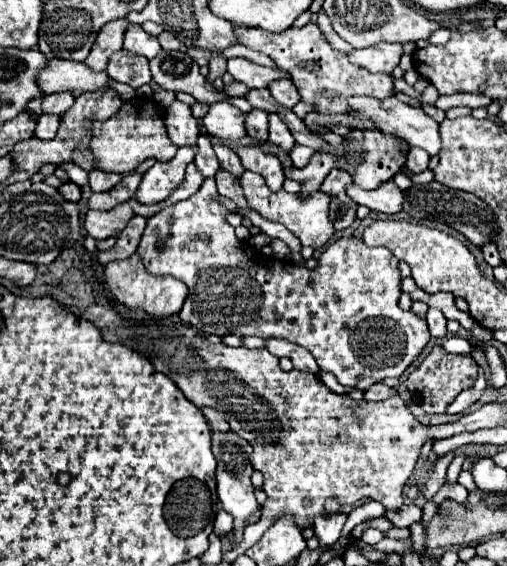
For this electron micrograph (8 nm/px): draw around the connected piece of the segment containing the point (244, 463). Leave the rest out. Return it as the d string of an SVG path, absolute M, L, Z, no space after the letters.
M213 432L213 454L217 460L217 494L223 504L223 510L233 516L233 532L243 532L243 528L249 522L249 516L257 512L259 502L255 500L255 492L251 486L251 446L243 438L239 438L233 432L221 434Z

